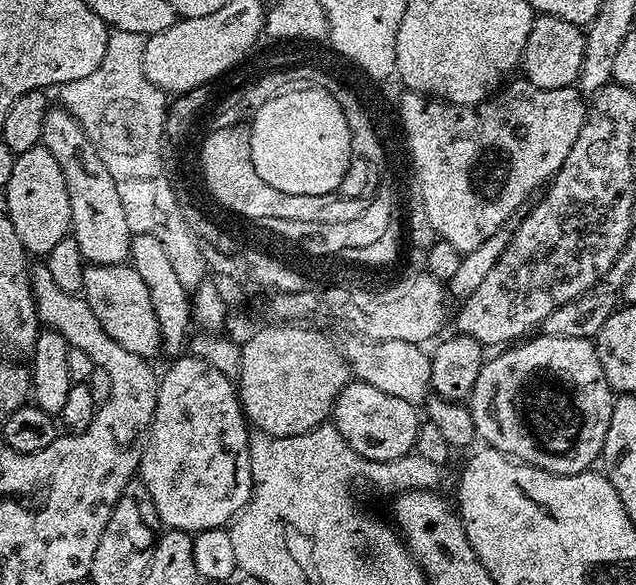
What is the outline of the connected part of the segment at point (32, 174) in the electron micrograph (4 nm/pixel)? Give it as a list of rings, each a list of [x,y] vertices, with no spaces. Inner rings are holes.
[[[42,144],[29,148],[21,156],[21,178],[23,174],[23,226],[21,222],[21,237],[23,249],[28,255],[45,256],[62,238],[68,237],[71,229],[71,209],[69,208],[69,188],[65,188],[65,176],[61,176],[61,167],[57,165],[57,160],[48,152]]]

